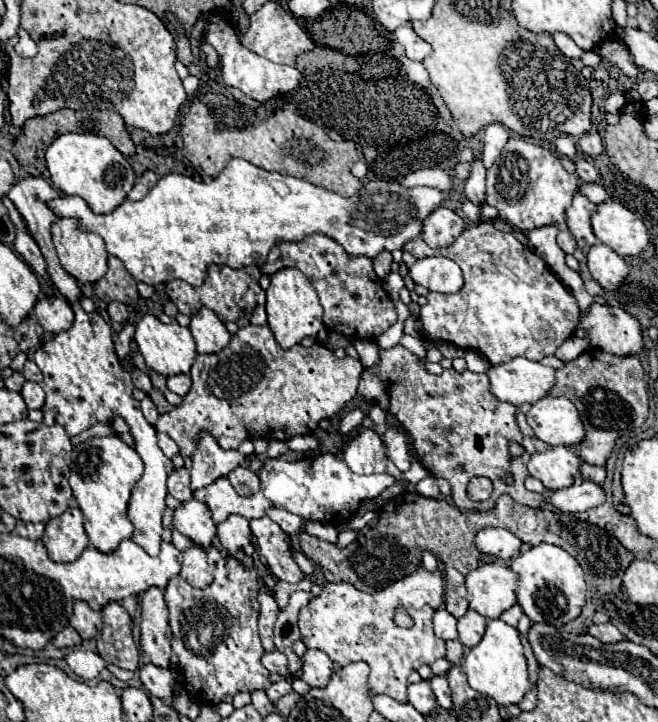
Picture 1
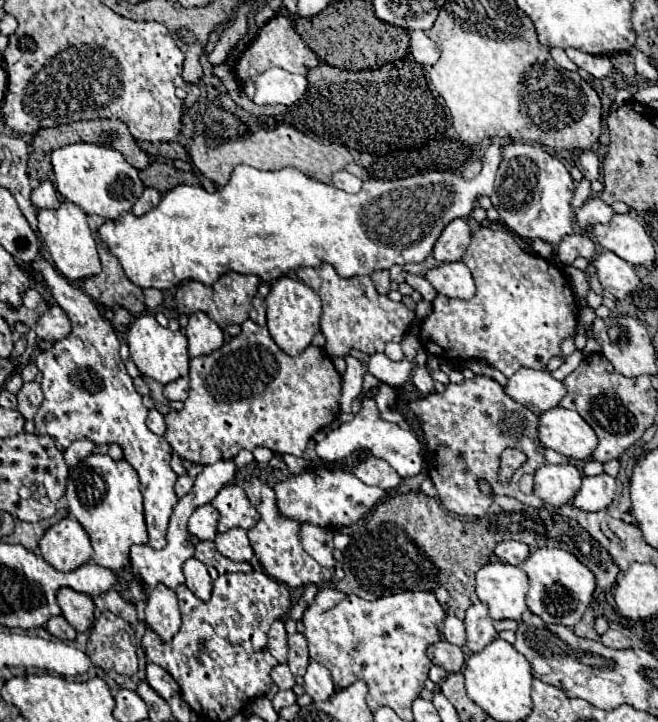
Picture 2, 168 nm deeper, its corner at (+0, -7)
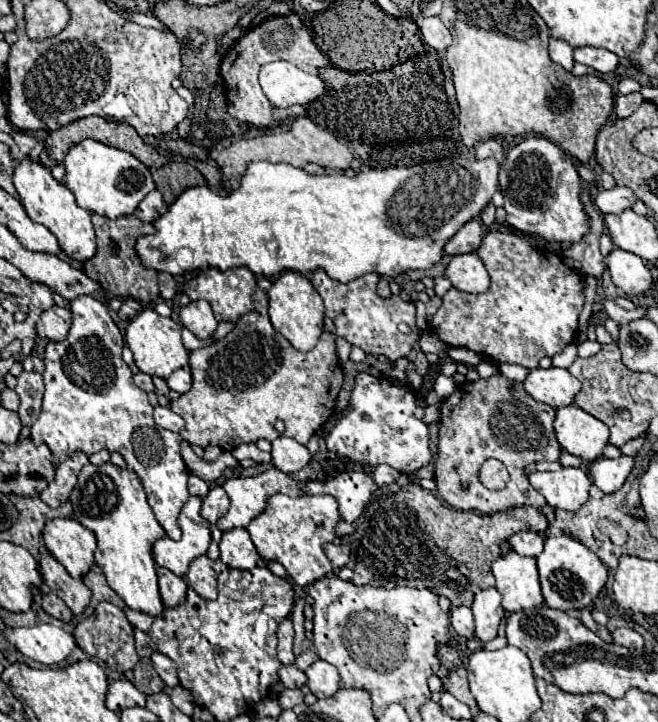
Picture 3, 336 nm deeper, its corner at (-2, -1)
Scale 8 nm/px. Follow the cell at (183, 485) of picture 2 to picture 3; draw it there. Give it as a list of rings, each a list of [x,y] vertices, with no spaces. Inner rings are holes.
[[[189,475],[189,493],[203,499],[209,493],[209,485],[203,479],[199,479],[195,475]]]

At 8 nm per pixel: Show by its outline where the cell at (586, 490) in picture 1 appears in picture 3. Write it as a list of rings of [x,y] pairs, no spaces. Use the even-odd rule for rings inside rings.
[[[621,455],[619,459],[605,459],[599,457],[591,465],[591,477],[593,483],[603,491],[603,493],[613,493],[623,487],[627,475],[631,473],[635,465],[635,457]]]

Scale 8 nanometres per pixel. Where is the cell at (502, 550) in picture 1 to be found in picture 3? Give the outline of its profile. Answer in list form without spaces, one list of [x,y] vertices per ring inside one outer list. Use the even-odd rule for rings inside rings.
[[[523,531],[523,533],[515,533],[509,539],[513,551],[517,551],[519,555],[527,555],[527,557],[537,557],[543,551],[543,543],[545,537],[541,533],[533,533],[533,531]]]

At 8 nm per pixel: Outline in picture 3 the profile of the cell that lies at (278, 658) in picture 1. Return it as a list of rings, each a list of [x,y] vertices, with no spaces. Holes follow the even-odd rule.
[[[283,665],[279,669],[279,677],[281,677],[281,683],[287,687],[287,689],[299,689],[301,685],[307,683],[307,677],[303,671],[299,671],[295,665]]]

